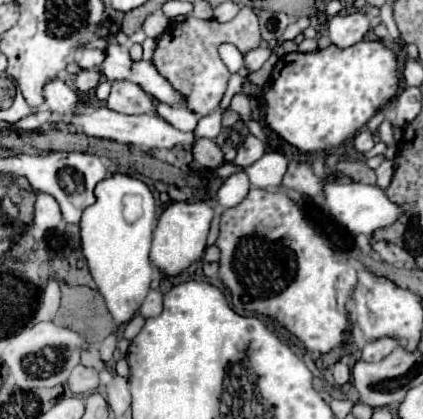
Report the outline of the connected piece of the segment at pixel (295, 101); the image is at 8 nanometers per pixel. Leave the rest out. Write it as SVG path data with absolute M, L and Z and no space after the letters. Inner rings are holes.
M362 40L348 50L336 50L336 46L328 46L326 50L312 54L294 52L284 56L282 62L284 66L276 66L276 70L272 72L270 88L264 94L264 114L268 126L302 152L318 152L344 144L368 124L368 120L382 108L384 102L388 102L396 94L398 88L396 54L382 42Z

